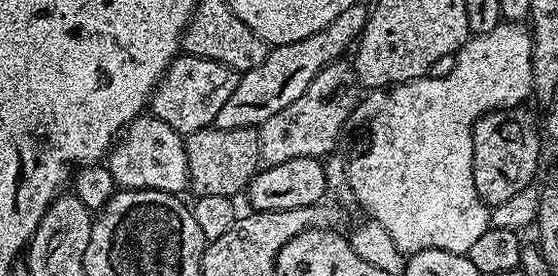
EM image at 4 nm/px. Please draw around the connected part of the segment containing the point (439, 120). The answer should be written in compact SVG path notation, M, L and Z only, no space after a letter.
M499 22L492 32L475 34L462 45L462 49L454 55L454 67L448 76L429 76L417 78L411 82L400 82L397 86L385 91L386 99L378 106L378 111L374 114L374 119L370 122L370 147L363 152L359 158L347 161L344 166L344 173L348 188L354 194L354 202L362 205L367 210L369 217L375 222L379 222L392 236L396 248L403 254L409 256L421 250L443 250L444 252L456 252L457 254L469 255L472 244L481 234L483 234L490 224L490 210L485 202L478 198L476 184L472 176L472 140L474 139L474 126L483 114L492 114L495 110L508 110L518 108L523 105L522 101L531 97L534 85L532 84L532 44L534 39L525 25L516 22Z

